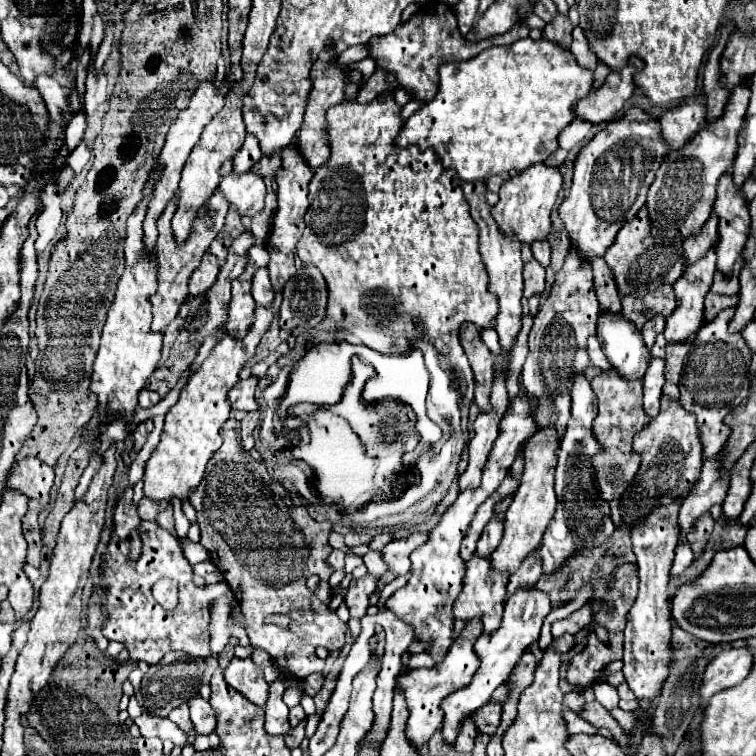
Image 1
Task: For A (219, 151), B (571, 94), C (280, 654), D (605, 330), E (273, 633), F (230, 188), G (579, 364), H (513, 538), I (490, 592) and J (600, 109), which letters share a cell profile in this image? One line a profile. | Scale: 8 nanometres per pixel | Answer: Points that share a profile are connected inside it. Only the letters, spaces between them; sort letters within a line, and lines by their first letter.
A
B
C E
D
F
G
H
I
J

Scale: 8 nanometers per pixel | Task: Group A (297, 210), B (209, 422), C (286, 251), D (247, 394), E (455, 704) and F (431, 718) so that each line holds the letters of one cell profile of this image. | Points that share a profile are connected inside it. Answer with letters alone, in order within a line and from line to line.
A C
B
D
E
F

